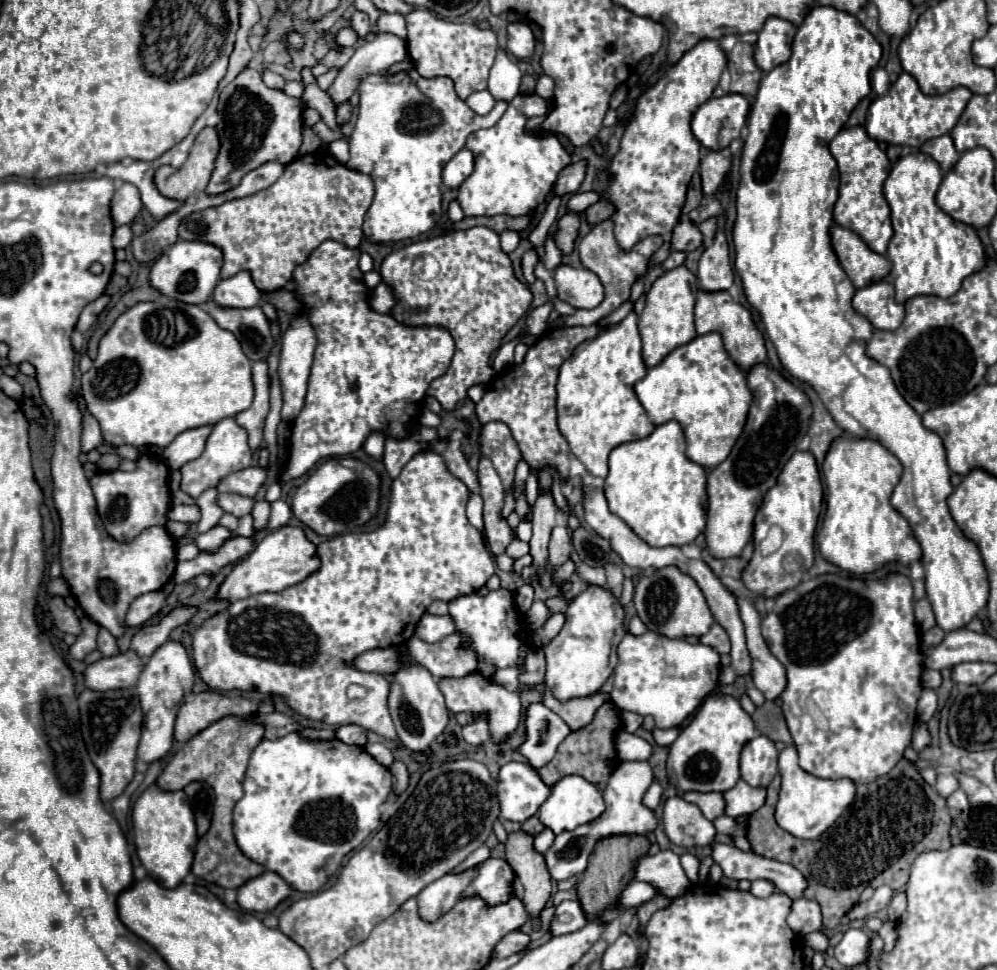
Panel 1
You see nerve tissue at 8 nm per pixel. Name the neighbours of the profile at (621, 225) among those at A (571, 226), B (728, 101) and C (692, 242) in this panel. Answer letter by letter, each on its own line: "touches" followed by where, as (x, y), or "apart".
A: apart
B: touches (691, 120)
C: touches (675, 227)

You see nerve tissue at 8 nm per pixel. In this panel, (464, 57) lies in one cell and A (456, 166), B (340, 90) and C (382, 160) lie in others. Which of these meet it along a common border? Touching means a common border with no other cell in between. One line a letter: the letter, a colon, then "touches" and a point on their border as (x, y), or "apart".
A: apart
B: touches (406, 46)
C: touches (453, 83)

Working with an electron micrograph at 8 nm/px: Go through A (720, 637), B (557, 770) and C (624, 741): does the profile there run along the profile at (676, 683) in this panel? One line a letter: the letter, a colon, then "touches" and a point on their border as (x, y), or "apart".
A: touches (710, 646)
B: touches (615, 706)
C: apart

